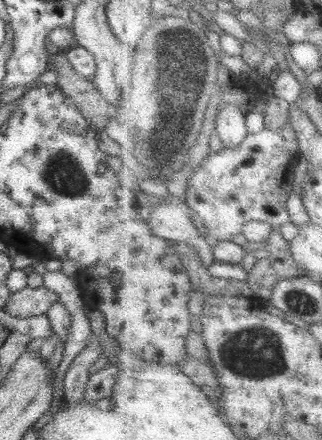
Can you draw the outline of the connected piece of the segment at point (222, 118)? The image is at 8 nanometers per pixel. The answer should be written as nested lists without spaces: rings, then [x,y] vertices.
[[[227,104],[227,108],[220,110],[217,116],[217,130],[224,143],[224,147],[241,148],[243,142],[249,138],[251,131],[248,126],[248,114],[243,113],[239,104]]]

